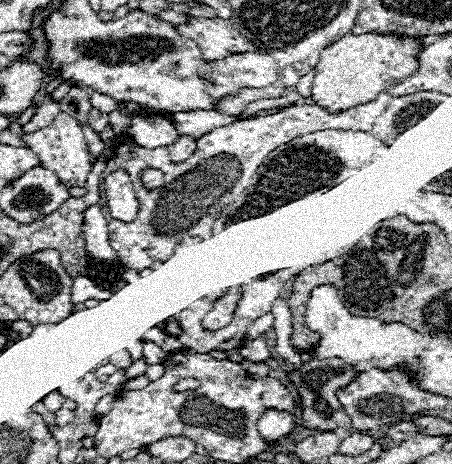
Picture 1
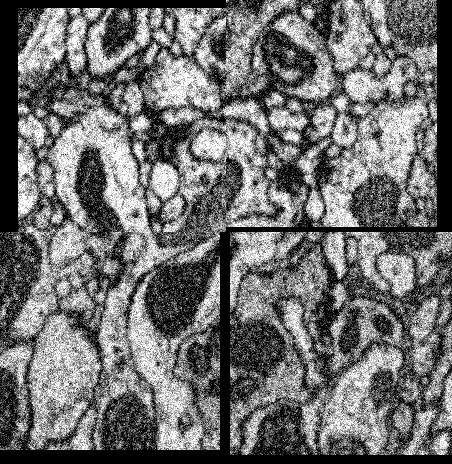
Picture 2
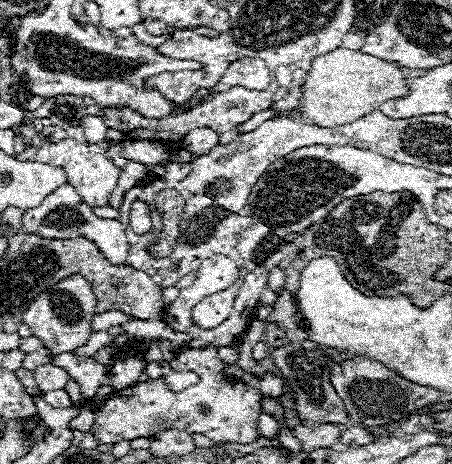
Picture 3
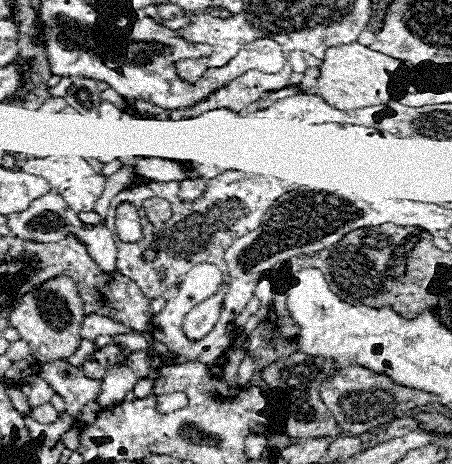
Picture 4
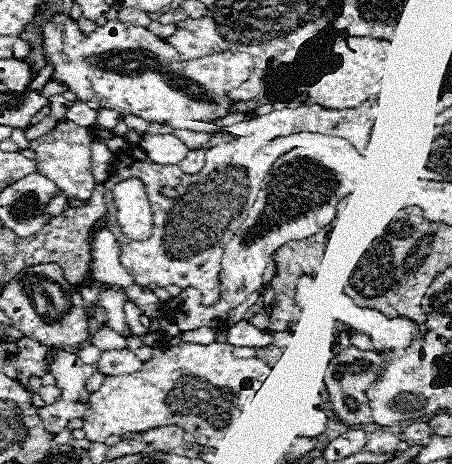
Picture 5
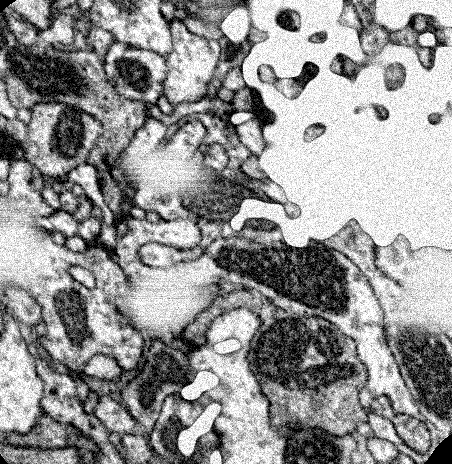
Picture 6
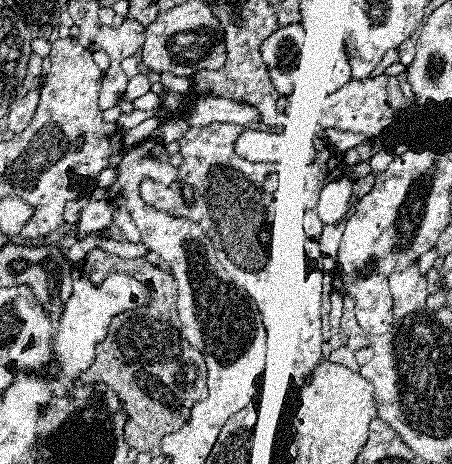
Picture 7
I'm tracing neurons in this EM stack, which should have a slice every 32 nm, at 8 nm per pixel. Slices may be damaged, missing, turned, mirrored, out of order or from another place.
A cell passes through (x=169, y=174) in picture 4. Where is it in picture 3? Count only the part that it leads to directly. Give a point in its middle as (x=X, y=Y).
(x=137, y=153)

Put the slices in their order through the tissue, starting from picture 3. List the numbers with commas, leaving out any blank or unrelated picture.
3, 4, 6, 1, 7, 5, 2

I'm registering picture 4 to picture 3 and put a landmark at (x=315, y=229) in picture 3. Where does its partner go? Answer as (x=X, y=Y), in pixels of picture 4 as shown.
(x=327, y=251)

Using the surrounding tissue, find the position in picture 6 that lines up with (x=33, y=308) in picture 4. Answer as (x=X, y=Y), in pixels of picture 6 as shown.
(x=55, y=118)

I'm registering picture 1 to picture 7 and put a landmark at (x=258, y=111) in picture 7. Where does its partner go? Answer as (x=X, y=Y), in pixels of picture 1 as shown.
(x=89, y=210)

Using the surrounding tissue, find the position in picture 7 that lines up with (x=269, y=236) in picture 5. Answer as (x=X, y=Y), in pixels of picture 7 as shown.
(x=189, y=272)

